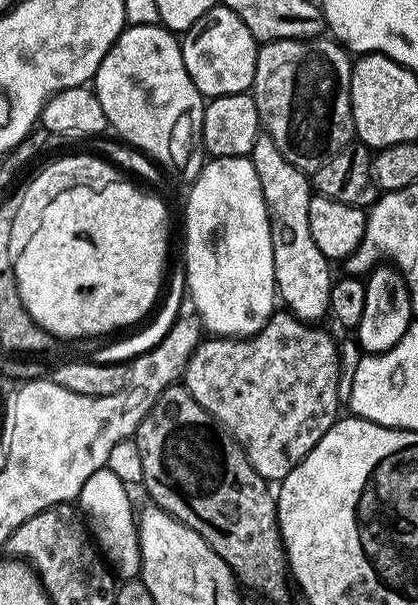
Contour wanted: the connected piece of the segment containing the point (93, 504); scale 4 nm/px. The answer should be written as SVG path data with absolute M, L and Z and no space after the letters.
M107 467L95 470L79 497L79 508L87 521L91 533L102 557L118 577L133 578L141 571L141 547L137 537L137 516L133 504L129 501L130 489Z

